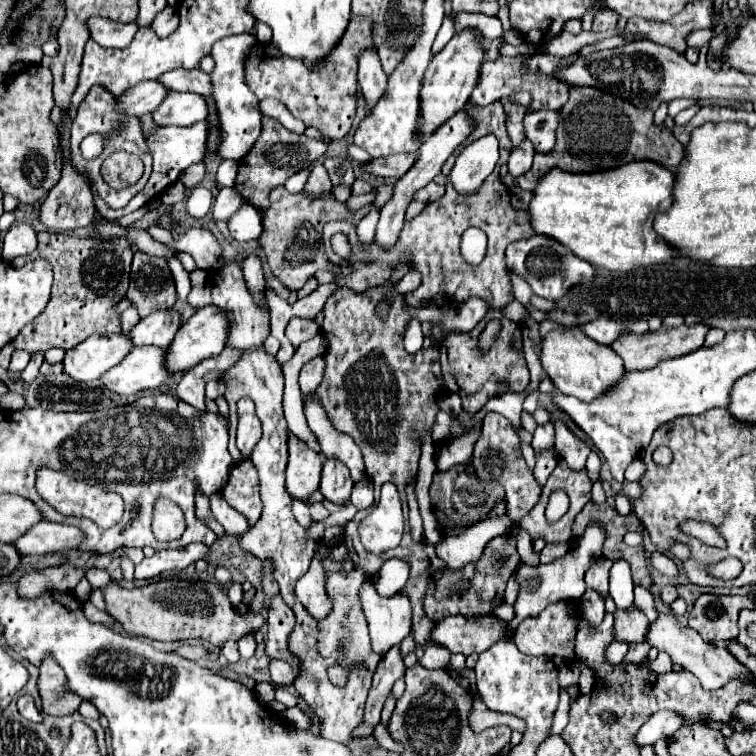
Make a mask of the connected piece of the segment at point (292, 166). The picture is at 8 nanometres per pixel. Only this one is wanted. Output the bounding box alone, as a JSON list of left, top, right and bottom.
[236,117,328,209]

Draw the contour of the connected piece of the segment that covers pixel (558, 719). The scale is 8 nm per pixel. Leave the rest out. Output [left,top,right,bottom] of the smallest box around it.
[551,688,571,735]

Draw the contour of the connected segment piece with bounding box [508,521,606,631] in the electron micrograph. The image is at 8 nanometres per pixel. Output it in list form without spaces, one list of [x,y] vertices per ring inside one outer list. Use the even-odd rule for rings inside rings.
[[[592,521],[592,523],[588,523],[586,531],[580,537],[576,537],[576,541],[570,545],[570,549],[568,549],[566,555],[562,555],[556,561],[546,563],[546,565],[544,563],[540,563],[536,567],[526,565],[526,563],[520,565],[516,569],[516,573],[514,573],[520,591],[518,591],[518,599],[514,603],[514,613],[516,615],[508,623],[510,631],[515,631],[524,619],[538,617],[538,613],[542,609],[546,609],[548,605],[552,605],[552,603],[568,601],[568,599],[576,599],[578,601],[582,597],[582,593],[586,591],[584,573],[586,573],[586,569],[594,561],[598,561],[602,557],[602,545],[604,545],[604,541],[606,541],[606,529],[604,529],[604,525],[600,521]]]

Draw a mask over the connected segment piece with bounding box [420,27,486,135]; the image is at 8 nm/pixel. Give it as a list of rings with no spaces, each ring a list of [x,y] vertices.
[[[472,27],[458,31],[450,43],[432,57],[426,73],[424,73],[424,81],[422,81],[422,91],[420,91],[420,99],[422,99],[422,113],[424,113],[424,135],[436,131],[436,127],[440,127],[446,119],[450,119],[454,113],[458,113],[464,103],[468,101],[468,97],[472,95],[474,87],[480,81],[480,67],[484,63],[484,47],[482,47],[482,37],[478,31],[474,31]]]

